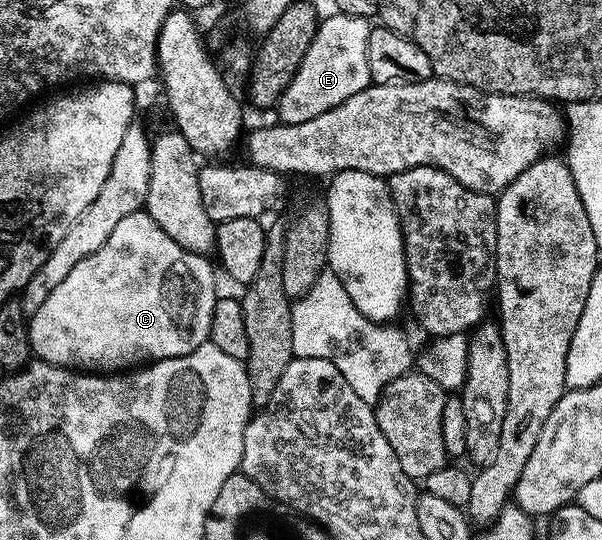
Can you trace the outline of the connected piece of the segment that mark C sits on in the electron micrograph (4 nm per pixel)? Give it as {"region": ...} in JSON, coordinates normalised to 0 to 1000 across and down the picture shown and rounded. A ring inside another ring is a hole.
{"region":[[[243,391],[208,398],[208,406],[201,406],[201,413],[194,413],[194,422],[189,424],[188,435],[181,435],[178,448],[159,469],[148,472],[148,480],[135,480],[135,487],[128,487],[128,494],[121,494],[121,502],[115,502],[115,509],[108,509],[106,520],[98,530],[88,531],[81,554],[75,554],[75,561],[68,561],[68,569],[61,569],[61,576],[50,581],[53,656],[63,667],[80,669],[85,676],[103,676],[108,683],[163,687],[171,694],[184,694],[193,687],[216,685],[233,672],[272,669],[282,661],[314,657],[314,650],[327,650],[327,643],[334,643],[349,626],[354,569],[360,556],[360,541],[357,543],[359,493],[355,489],[350,493],[344,481],[346,478],[339,470],[316,469],[307,465],[307,457],[287,450],[287,443],[281,443],[281,435],[274,435],[274,428],[267,428],[267,420],[261,420],[257,407]]]}

